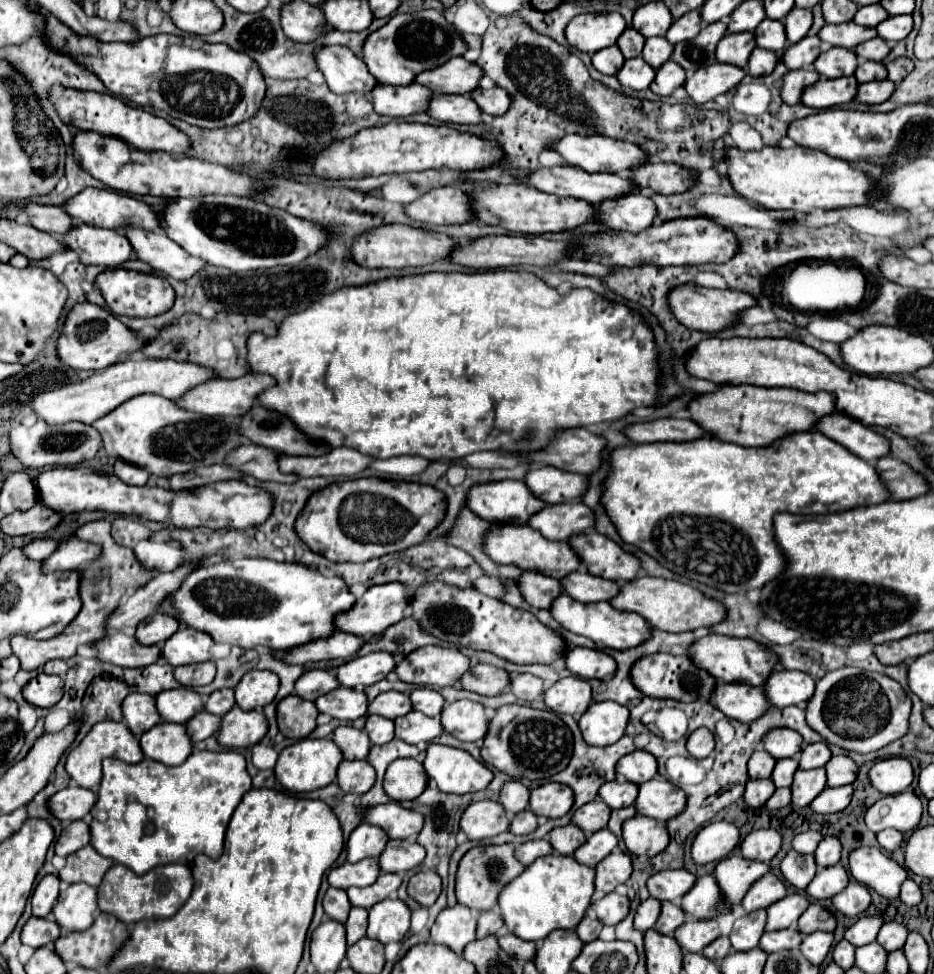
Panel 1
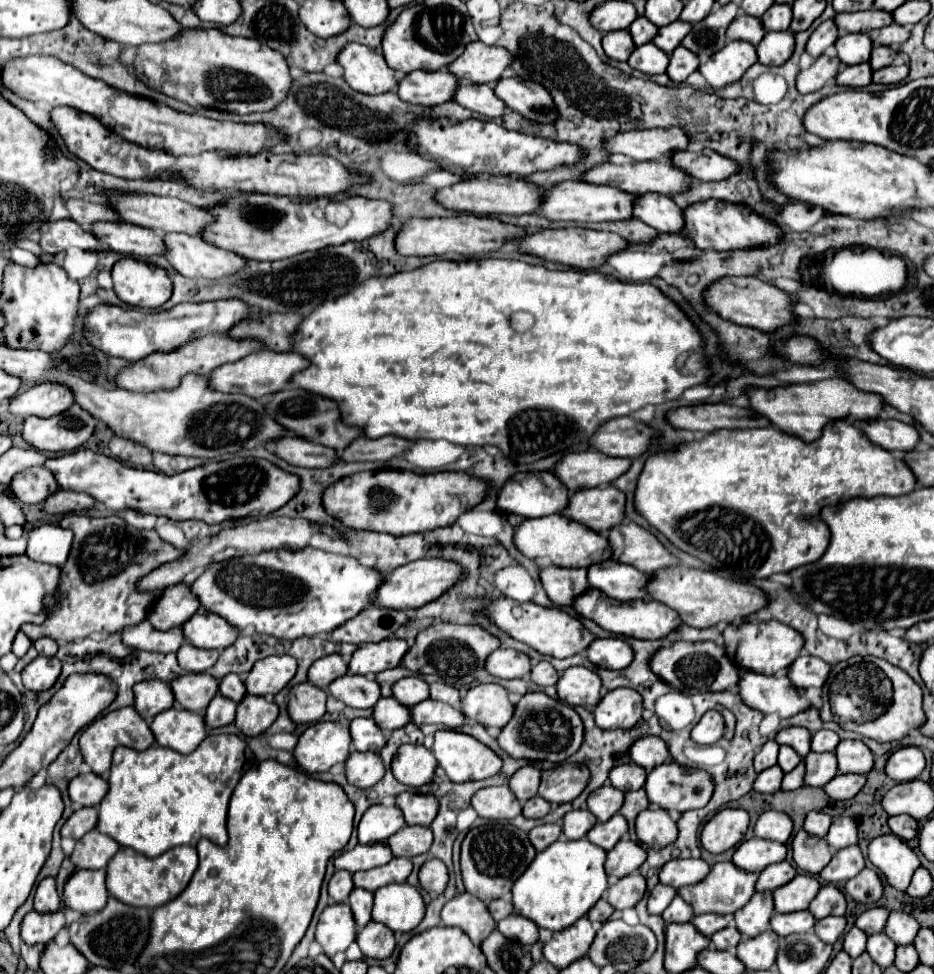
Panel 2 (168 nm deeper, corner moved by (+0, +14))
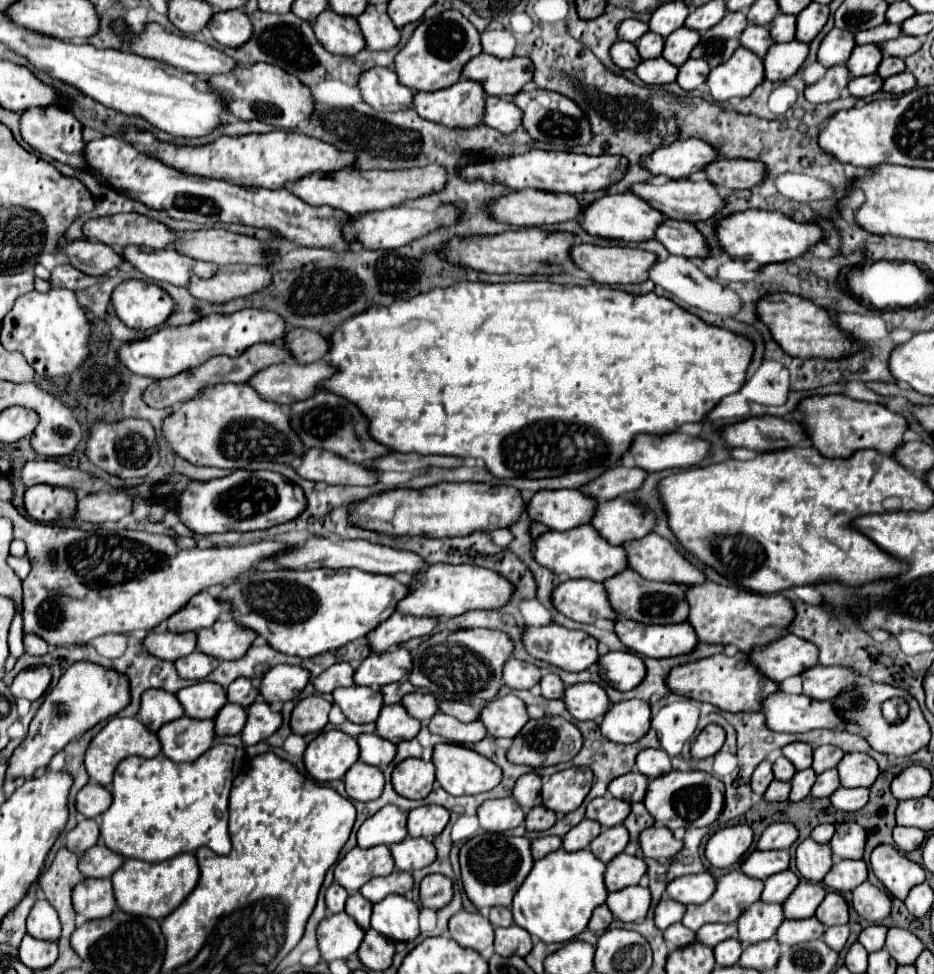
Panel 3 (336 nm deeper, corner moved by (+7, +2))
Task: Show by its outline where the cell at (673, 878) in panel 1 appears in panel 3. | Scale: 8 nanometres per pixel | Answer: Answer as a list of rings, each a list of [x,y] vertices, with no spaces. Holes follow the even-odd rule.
[[[701,872],[701,874],[689,874],[689,876],[679,876],[677,880],[671,880],[665,892],[669,898],[681,904],[703,904],[709,900],[713,890],[715,890],[713,876],[707,872]]]

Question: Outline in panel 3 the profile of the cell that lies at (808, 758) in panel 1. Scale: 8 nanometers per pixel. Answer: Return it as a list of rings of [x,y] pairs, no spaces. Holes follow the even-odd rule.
[[[819,746],[813,750],[813,770],[819,774],[819,772],[825,772],[827,768],[835,768],[841,760],[845,752],[837,746]]]

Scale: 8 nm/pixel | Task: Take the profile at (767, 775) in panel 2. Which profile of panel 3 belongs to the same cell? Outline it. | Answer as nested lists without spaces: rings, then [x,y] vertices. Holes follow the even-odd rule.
[[[773,780],[773,782],[769,784],[769,788],[765,790],[763,798],[765,798],[765,800],[773,800],[773,802],[783,802],[783,800],[789,798],[789,788],[791,788],[789,782]]]

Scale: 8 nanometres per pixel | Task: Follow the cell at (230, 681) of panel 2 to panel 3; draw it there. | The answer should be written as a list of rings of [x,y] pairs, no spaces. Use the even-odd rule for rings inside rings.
[[[239,678],[227,688],[227,700],[233,704],[241,704],[243,708],[249,708],[255,698],[257,698],[257,690],[247,678]]]

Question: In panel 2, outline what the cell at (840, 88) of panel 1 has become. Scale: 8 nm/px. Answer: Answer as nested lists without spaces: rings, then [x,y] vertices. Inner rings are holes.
[[[866,62],[848,66],[836,76],[836,82],[842,86],[850,86],[850,88],[864,88],[872,82],[872,68]]]

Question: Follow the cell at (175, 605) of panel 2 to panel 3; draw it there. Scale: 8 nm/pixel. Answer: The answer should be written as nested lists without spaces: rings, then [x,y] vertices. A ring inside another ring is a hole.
[[[197,594],[181,610],[177,610],[173,616],[167,618],[167,630],[175,632],[175,634],[183,634],[183,632],[189,632],[189,630],[197,632],[201,628],[209,628],[219,616],[223,616],[227,612],[229,612],[229,604],[221,604],[217,598],[213,598],[209,594]]]

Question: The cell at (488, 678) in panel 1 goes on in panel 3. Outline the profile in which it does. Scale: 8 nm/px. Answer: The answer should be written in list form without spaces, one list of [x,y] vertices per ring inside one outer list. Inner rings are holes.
[[[509,658],[503,668],[503,680],[513,690],[529,690],[541,680],[541,670],[535,664]]]

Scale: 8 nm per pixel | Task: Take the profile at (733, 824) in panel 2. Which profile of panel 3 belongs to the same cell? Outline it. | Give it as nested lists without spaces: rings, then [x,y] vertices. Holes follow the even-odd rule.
[[[745,824],[719,828],[707,840],[705,858],[717,868],[727,868],[747,852],[751,842],[753,842],[753,830]]]

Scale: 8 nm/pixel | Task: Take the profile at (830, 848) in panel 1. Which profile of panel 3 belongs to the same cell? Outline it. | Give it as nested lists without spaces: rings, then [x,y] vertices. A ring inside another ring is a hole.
[[[843,822],[835,824],[835,836],[831,838],[829,846],[833,850],[835,860],[857,860],[863,856],[865,848],[865,830],[857,822]]]

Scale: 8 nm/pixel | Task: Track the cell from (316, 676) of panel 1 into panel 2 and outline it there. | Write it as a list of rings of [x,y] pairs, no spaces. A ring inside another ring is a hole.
[[[330,654],[330,656],[324,656],[320,660],[316,660],[310,670],[308,670],[308,678],[314,686],[326,690],[328,684],[340,676],[344,676],[348,672],[348,664],[342,660],[340,654]]]

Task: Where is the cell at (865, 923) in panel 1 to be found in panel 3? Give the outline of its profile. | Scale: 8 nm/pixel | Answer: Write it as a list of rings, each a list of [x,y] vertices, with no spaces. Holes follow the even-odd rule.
[[[869,926],[859,934],[859,942],[865,946],[867,952],[875,952],[881,950],[885,944],[885,936],[887,936],[887,928],[885,926]]]

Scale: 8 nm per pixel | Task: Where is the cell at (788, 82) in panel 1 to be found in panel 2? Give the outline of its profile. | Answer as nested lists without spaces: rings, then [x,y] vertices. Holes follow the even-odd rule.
[[[834,45],[828,47],[820,56],[816,58],[814,66],[808,70],[802,70],[796,78],[796,86],[800,94],[808,94],[808,92],[816,92],[820,90],[824,84],[836,80],[838,72],[840,72],[840,58],[837,56],[837,50]]]

